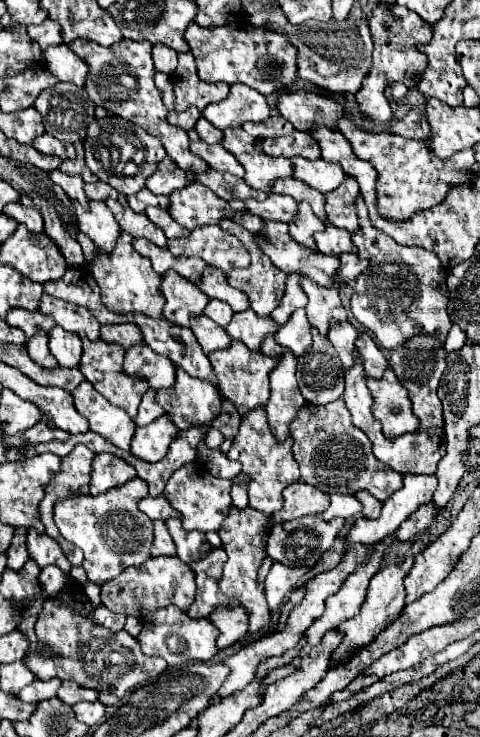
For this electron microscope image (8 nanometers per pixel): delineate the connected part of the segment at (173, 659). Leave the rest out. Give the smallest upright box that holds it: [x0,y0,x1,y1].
[138,606,218,666]

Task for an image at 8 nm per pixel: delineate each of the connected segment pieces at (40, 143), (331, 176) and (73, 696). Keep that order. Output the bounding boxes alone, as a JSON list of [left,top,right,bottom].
[[32,134,76,160],[292,156,344,194],[58,682,98,704]]

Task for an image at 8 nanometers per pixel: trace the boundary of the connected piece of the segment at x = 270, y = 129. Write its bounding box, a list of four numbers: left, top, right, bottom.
[242,116,294,140]

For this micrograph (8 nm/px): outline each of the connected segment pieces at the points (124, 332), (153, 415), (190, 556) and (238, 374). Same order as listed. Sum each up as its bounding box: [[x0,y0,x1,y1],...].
[[100,324,144,350],[136,390,164,426],[166,518,210,564],[210,340,278,414]]

